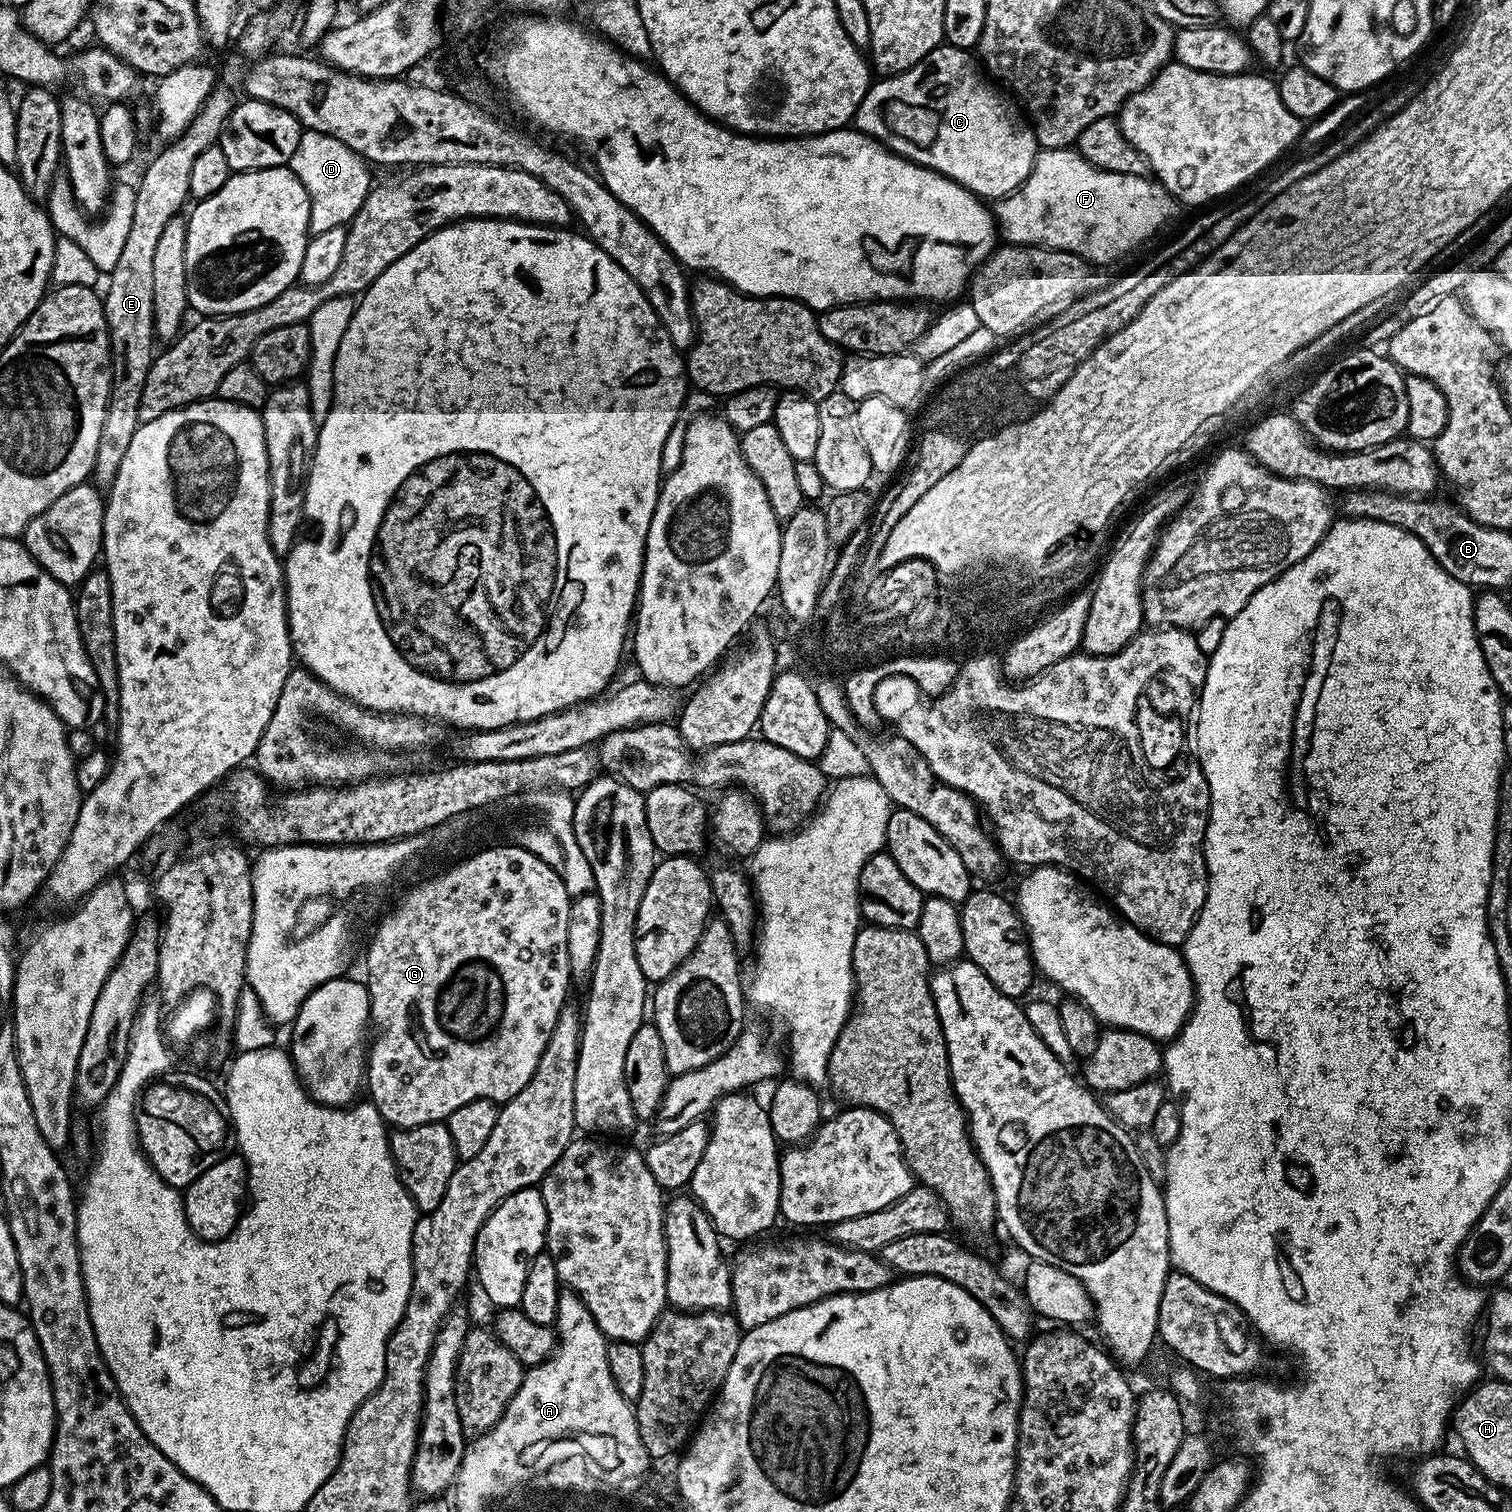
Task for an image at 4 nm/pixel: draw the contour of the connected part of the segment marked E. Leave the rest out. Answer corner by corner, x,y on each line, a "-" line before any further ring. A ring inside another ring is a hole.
223,86
213,88
190,126
186,126
181,136
164,146
168,148
162,149
145,166
140,181
135,181
134,222
130,224
126,244
114,270
107,273
108,289
102,292
104,317
112,351
112,389
106,422
102,422
102,435
98,437
98,454
94,454
91,479
97,485
112,485
118,474
118,466
122,466
122,458
126,458
130,438
134,438
142,423
142,386
146,386
146,374
150,374
150,366
157,351
156,344
158,345
154,326
154,249
157,248
162,230
166,230
170,218
181,215
185,211
184,203
189,203
190,170
194,161
198,154
202,154
202,150
219,141
224,123
230,118
237,103
237,97
232,97
230,89

